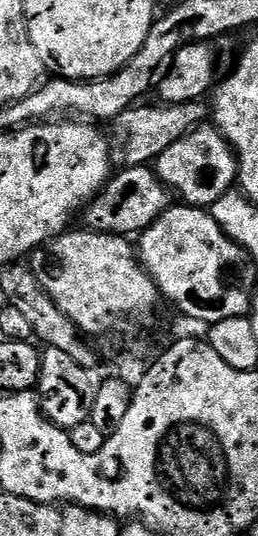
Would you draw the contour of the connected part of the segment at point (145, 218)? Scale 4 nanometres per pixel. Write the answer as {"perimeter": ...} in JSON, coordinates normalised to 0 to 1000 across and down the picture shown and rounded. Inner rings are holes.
{"perimeter":[[[581,308],[492,310],[477,319],[434,323],[415,341],[384,353],[380,362],[333,379],[314,407],[326,407],[333,427],[368,429],[384,437],[469,437],[481,440],[550,438],[671,381],[671,356],[601,323]]]}

